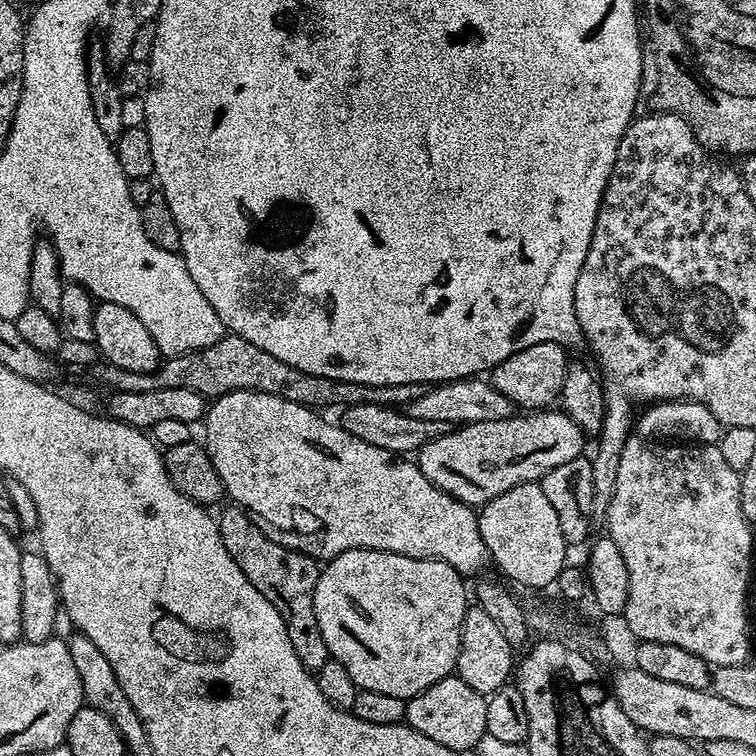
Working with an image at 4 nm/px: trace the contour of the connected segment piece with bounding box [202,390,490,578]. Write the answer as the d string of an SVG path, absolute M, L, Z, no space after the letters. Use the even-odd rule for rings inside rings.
M250 390L227 392L215 397L207 405L202 421L202 429L204 428L202 443L208 452L210 462L214 462L214 470L218 470L218 478L222 478L222 486L227 499L233 505L243 508L245 512L255 517L260 527L264 529L264 533L271 540L278 542L284 548L311 556L317 562L333 560L334 557L346 550L365 548L366 550L382 550L383 552L402 554L406 558L441 560L465 578L475 577L480 574L475 574L475 572L482 571L486 566L489 567L490 557L486 550L486 542L482 542L480 522L473 505L463 504L458 498L446 494L446 490L434 486L434 482L430 482L430 478L426 478L426 474L422 474L420 465L415 459L390 450L381 450L378 446L370 446L370 442L362 442L362 438L354 438L354 434L341 428L339 423L332 421L331 424L330 421L323 420L320 416L323 415L319 411L302 406L298 402L286 402L286 398L278 398L274 394L262 394Z

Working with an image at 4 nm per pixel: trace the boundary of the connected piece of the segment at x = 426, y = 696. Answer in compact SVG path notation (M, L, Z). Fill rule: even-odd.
M455 674L434 682L434 686L426 686L422 694L414 694L404 705L404 720L409 728L418 730L418 734L426 734L426 738L438 742L438 746L446 746L450 750L462 750L471 753L479 745L480 739L486 735L486 706L488 701L478 690L466 686L462 678Z

